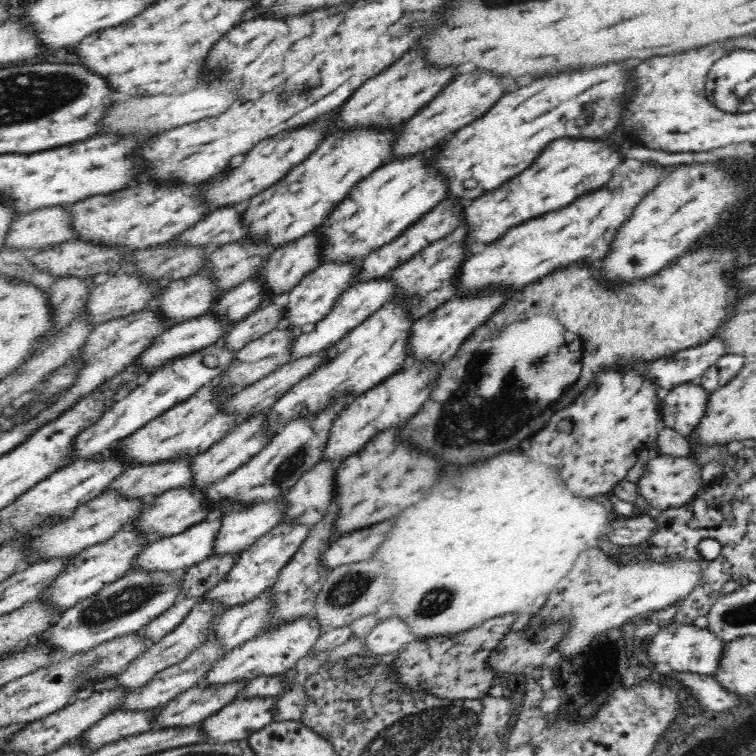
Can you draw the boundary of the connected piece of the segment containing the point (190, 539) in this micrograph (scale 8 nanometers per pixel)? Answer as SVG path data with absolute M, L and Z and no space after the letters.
M216 511L203 521L188 527L184 532L151 541L141 549L140 554L136 557L134 569L171 572L175 569L187 569L199 564L214 554L216 537L221 524L222 513Z

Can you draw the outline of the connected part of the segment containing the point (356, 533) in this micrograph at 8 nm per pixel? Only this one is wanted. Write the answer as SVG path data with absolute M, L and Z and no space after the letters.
M392 520L374 524L370 528L352 530L346 534L338 535L338 538L331 542L328 550L323 552L321 562L328 569L337 569L338 566L366 560L372 556L372 552L384 542L384 536L392 528Z

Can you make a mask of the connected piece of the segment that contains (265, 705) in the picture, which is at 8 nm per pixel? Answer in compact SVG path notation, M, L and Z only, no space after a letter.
M271 695L238 698L222 712L214 713L212 718L204 720L201 726L208 738L220 742L244 740L252 732L258 732L274 721L275 709L276 702Z

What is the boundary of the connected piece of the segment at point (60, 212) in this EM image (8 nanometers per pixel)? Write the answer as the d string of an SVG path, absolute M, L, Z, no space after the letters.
M45 207L43 210L19 213L5 238L5 244L20 248L26 252L34 252L52 242L64 238L72 238L66 208Z

